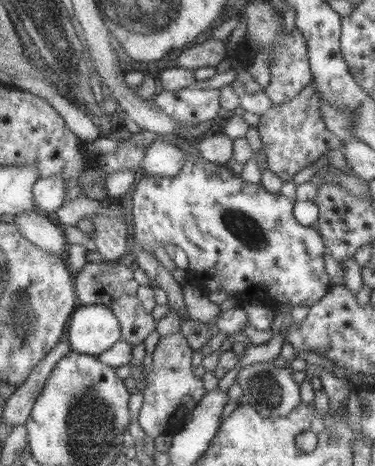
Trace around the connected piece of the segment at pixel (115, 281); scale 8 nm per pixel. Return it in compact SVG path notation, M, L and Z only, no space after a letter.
M104 260L100 264L86 263L85 266L81 269L81 271L74 272L74 274L75 274L75 278L77 280L75 282L75 292L76 292L76 297L79 302L79 305L105 305L105 306L108 306L115 313L115 316L118 318L119 326L121 326L121 331L122 331L121 336L122 336L123 341L126 341L131 346L141 345L141 344L143 344L145 339L149 336L149 334L151 334L153 331L155 331L155 329L157 327L157 321L155 321L155 318L152 317L152 313L147 312L147 310L145 310L145 308L143 308L141 301L138 299L137 291L139 288L139 283L137 283L137 281L135 281L135 279L133 279L133 270L131 270L131 268L123 265L123 263L121 263L121 264L118 263L118 261L105 261Z

